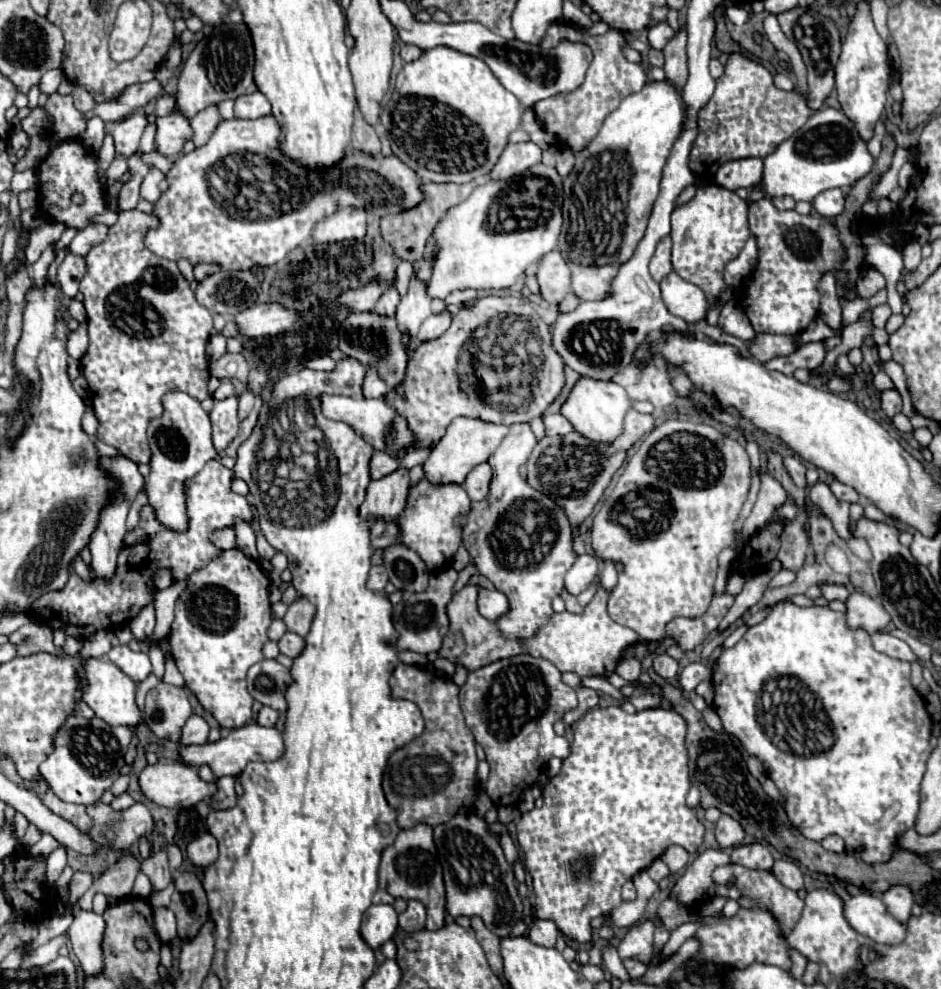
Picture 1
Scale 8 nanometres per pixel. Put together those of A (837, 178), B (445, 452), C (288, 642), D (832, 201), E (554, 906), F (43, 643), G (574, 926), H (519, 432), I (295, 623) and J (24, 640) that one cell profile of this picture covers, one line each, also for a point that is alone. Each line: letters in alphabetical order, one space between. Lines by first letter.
A
B
C
D
E G
F J
H
I

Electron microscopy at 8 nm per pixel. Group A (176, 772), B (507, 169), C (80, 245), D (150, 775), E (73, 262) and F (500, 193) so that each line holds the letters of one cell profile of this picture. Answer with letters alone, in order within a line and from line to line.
A D
B
C
E
F

